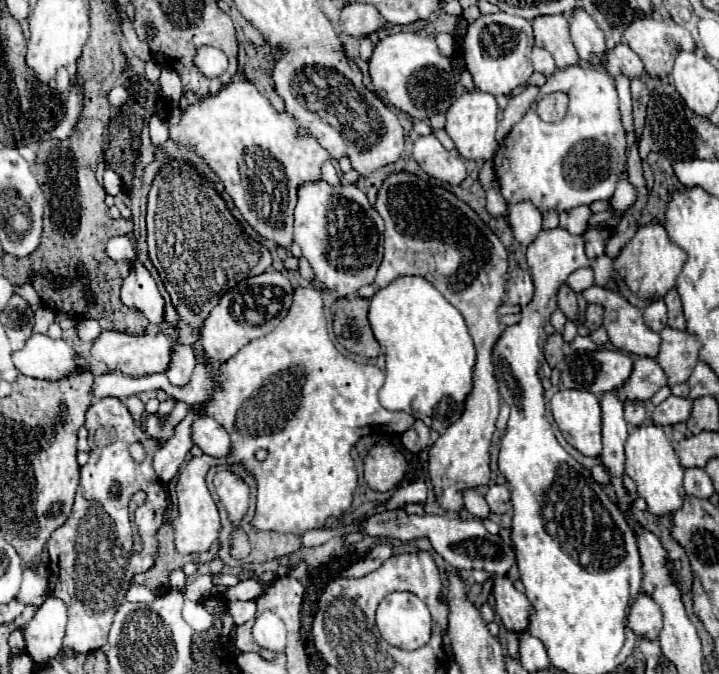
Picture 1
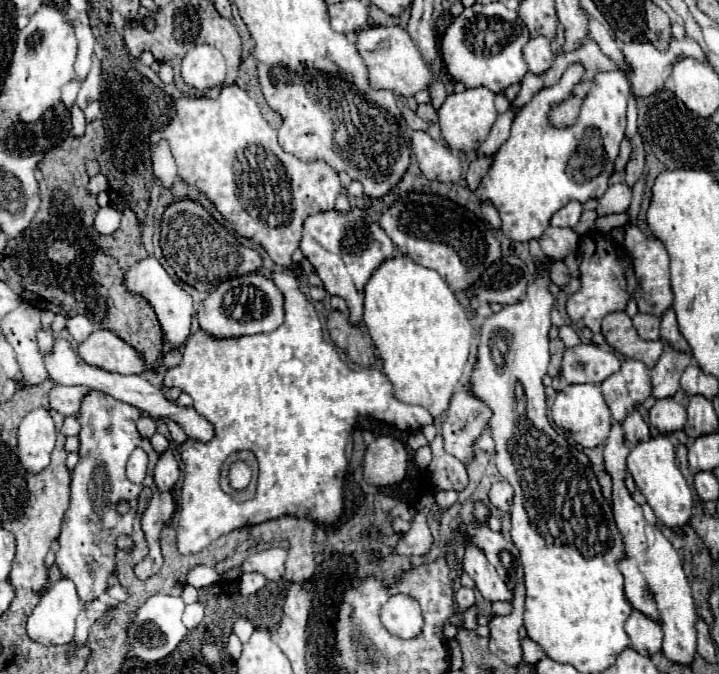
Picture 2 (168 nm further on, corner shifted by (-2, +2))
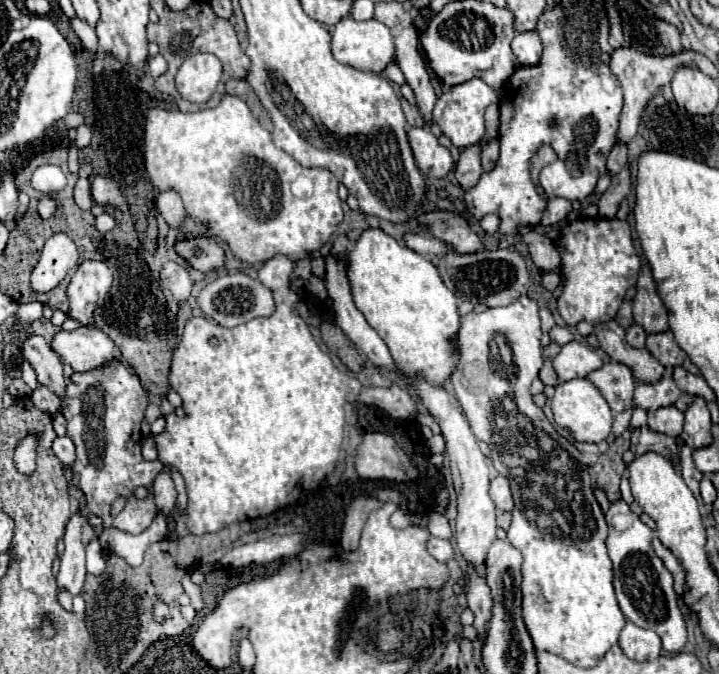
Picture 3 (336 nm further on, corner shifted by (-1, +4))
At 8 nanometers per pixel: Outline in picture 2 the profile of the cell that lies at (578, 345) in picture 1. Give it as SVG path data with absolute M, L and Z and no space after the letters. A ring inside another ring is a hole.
M563 326L563 328L559 328L559 338L565 342L565 346L577 346L577 344L581 344L579 334L577 334L571 326Z

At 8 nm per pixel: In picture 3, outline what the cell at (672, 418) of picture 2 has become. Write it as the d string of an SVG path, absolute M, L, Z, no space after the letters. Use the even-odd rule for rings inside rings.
M674 406L648 410L648 426L656 432L670 434L670 436L680 436L682 424L684 424L684 414Z

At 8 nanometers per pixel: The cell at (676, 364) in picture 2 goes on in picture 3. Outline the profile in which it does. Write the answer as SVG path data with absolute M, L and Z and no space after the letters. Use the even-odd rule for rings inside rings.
M666 368L664 378L656 384L636 384L634 390L634 404L642 410L656 410L664 406L672 406L678 396L680 388L672 380L672 368Z

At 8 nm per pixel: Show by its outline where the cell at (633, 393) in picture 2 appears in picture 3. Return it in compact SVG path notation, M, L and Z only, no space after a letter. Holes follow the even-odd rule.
M608 362L602 368L590 372L586 378L602 392L602 396L606 398L614 414L634 404L632 394L634 394L636 380L628 366L618 364L618 362Z

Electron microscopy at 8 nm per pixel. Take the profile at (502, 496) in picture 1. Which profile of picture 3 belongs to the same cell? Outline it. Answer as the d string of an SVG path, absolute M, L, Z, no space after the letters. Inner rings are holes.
M496 476L496 478L490 480L490 496L492 496L494 504L504 512L514 508L512 494L510 494L510 484L508 484L508 480L504 476Z

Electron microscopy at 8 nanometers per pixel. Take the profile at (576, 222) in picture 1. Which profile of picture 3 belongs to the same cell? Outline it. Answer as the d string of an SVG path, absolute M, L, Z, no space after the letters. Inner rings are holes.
M552 198L552 200L548 200L548 206L546 206L544 214L542 214L542 226L550 228L550 226L562 224L568 218L570 210L572 210L572 206L564 198Z

